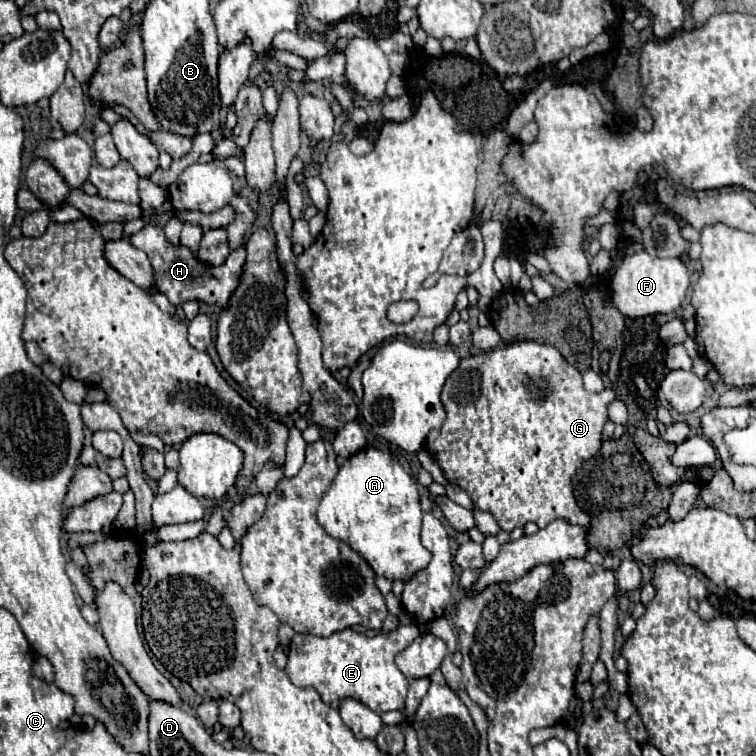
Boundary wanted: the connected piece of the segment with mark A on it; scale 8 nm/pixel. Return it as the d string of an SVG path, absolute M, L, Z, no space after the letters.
M373 447L351 455L341 465L339 473L335 475L327 495L321 499L321 505L317 509L319 525L331 537L349 543L355 551L359 551L371 563L377 575L383 575L389 581L395 581L395 579L407 581L407 577L411 577L415 571L427 567L431 553L421 545L421 539L419 539L421 517L423 517L423 511L419 505L417 481L389 453L383 453Z

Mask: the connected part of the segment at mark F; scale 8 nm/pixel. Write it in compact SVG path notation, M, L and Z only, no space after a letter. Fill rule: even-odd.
M647 251L627 255L611 279L611 297L625 317L647 317L655 313L675 313L689 289L689 271L681 259L659 259Z

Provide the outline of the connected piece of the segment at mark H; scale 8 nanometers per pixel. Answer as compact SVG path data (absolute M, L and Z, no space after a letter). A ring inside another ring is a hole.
M143 227L139 233L129 237L129 243L147 253L147 257L151 259L151 265L155 269L157 289L161 293L165 293L167 299L175 307L183 305L185 301L205 301L209 305L219 305L225 309L229 305L229 297L237 289L239 279L243 275L245 247L231 251L227 261L221 267L211 267L211 265L203 265L187 247L171 245L159 227Z

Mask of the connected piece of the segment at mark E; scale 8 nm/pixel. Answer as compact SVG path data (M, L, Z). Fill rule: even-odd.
M399 625L391 633L367 637L353 629L343 629L331 637L315 637L297 633L289 647L285 673L295 685L311 685L319 691L325 703L339 709L341 701L351 697L371 707L375 713L403 711L407 697L407 679L395 665L395 655L401 653L419 635L417 625Z

